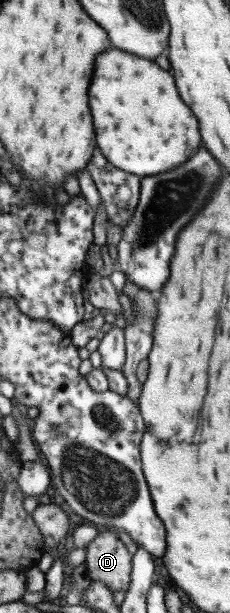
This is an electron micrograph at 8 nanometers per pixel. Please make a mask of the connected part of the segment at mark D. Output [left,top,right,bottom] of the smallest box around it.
[84,529,132,591]

